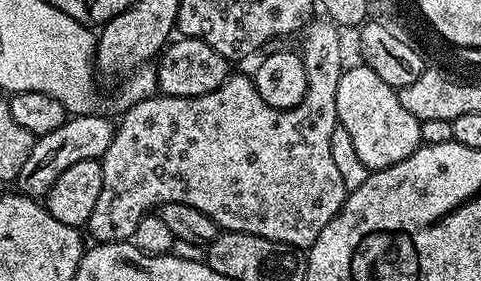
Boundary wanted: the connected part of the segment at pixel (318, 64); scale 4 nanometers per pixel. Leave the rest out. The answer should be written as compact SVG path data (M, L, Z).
M312 20L308 22L305 27L305 33L302 35L304 38L301 53L303 55L303 63L305 64L307 91L305 92L305 100L301 100L301 104L297 104L293 108L278 110L269 104L265 104L265 100L261 100L261 96L257 92L254 81L248 75L246 78L243 74L235 73L232 73L224 80L221 88L217 88L208 94L193 96L192 98L156 96L128 105L126 107L128 109L127 115L121 120L118 119L112 143L109 144L108 151L105 152L101 159L103 163L101 193L97 195L97 204L93 207L93 216L89 216L87 221L86 233L88 235L91 233L95 237L94 241L96 243L125 242L136 237L134 235L135 229L143 222L143 210L149 209L150 206L158 208L165 204L180 202L181 204L189 204L189 208L197 208L197 212L205 212L205 216L212 218L223 230L245 232L253 236L261 236L265 240L289 244L296 248L309 248L312 246L317 240L317 236L321 236L321 228L325 228L325 224L329 224L329 220L333 220L333 216L337 216L337 212L343 206L343 202L347 199L349 193L341 180L340 174L337 173L337 167L333 165L333 155L329 149L329 140L333 140L333 132L336 126L339 125L339 117L337 116L337 84L341 84L341 76L345 69L343 42L339 39L339 34L341 34L340 27L330 20L322 21Z

